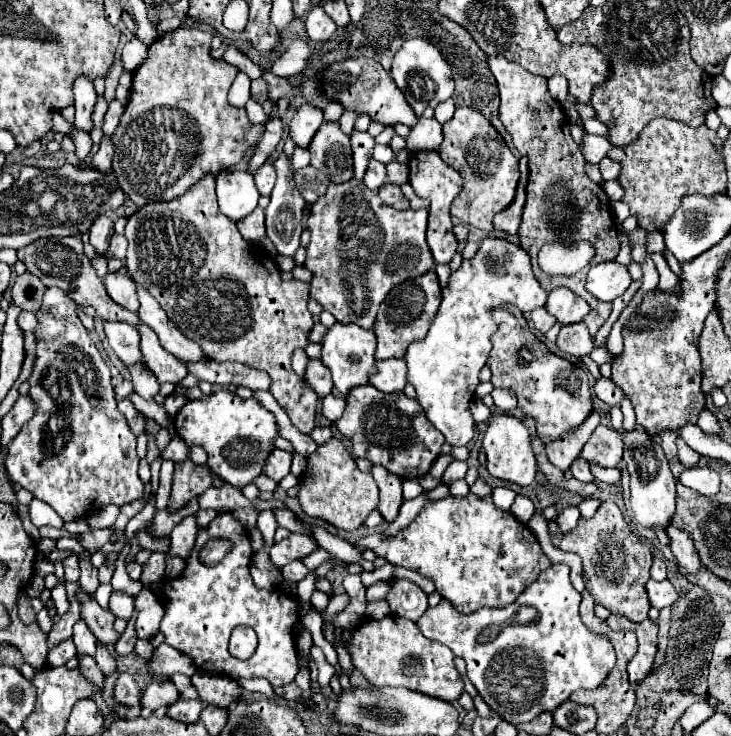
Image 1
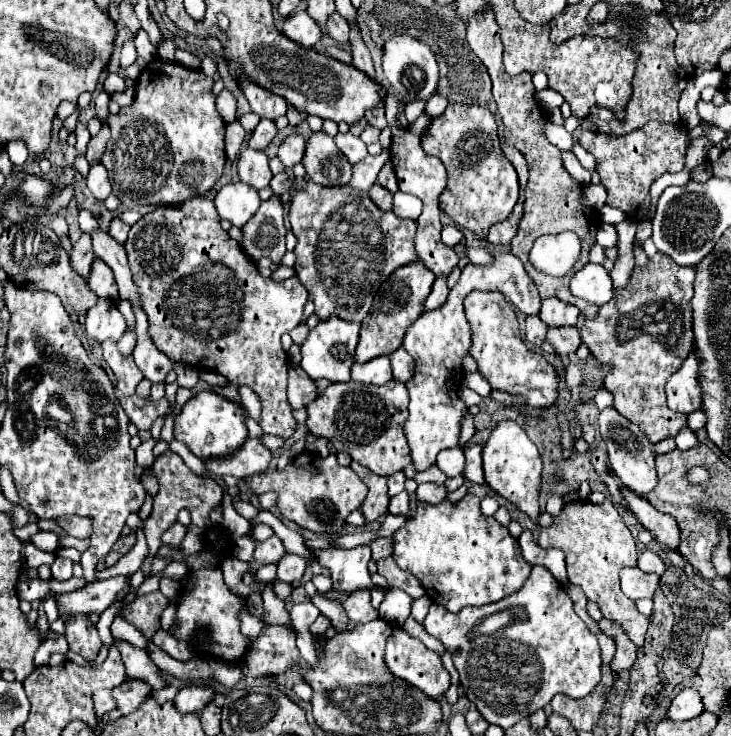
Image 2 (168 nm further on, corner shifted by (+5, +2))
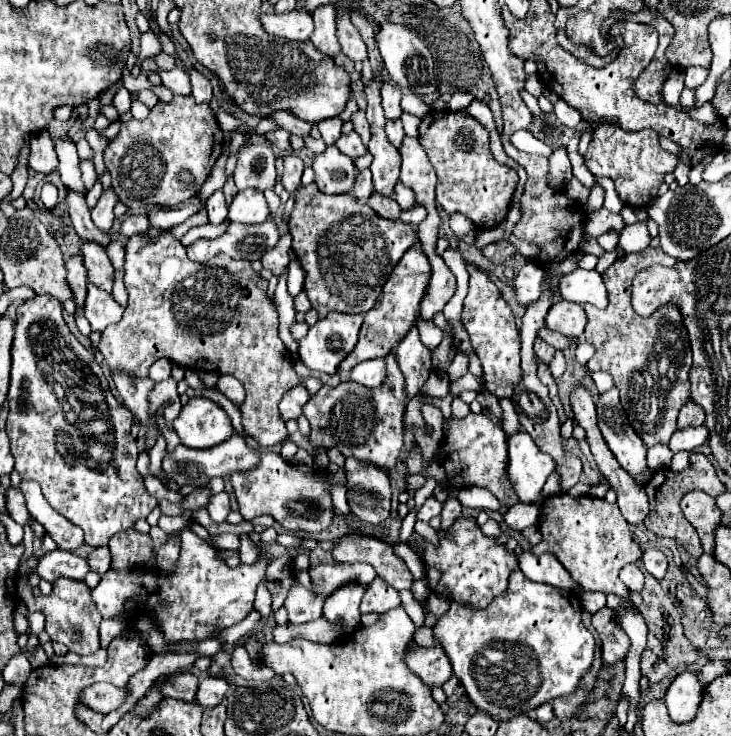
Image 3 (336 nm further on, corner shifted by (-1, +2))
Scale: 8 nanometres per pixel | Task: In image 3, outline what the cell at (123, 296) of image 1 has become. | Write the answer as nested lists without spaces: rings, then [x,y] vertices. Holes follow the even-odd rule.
[[[82,241],[80,255],[82,255],[84,267],[88,271],[88,281],[106,289],[106,291],[112,291],[114,267],[112,267],[104,247],[98,243],[92,243],[92,241]]]

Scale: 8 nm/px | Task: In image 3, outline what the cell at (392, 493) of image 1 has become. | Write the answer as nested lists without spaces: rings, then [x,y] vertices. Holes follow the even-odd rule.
[[[346,457],[348,505],[358,519],[380,525],[390,515],[390,481],[388,471],[356,457]]]

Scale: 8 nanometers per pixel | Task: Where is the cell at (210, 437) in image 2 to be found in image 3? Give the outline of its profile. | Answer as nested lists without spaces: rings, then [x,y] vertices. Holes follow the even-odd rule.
[[[192,397],[172,423],[182,445],[190,449],[208,449],[220,445],[234,433],[228,415],[206,397]]]

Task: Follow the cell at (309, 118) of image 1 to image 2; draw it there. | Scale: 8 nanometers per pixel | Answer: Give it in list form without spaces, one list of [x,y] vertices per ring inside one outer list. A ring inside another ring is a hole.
[[[290,133],[290,135],[282,141],[282,145],[280,145],[280,149],[278,149],[278,157],[282,159],[282,163],[284,163],[286,167],[292,167],[294,163],[302,161],[304,149],[306,149],[306,139],[304,139],[304,135],[300,135],[300,133]]]

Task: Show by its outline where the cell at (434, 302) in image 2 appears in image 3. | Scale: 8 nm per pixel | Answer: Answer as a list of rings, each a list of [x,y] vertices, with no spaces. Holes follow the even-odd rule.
[[[418,321],[418,331],[420,331],[420,339],[422,339],[424,347],[428,347],[430,351],[440,345],[442,331],[432,321]]]

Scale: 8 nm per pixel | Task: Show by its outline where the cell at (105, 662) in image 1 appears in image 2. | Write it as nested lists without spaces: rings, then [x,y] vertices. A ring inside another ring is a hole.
[[[74,617],[68,625],[66,625],[66,639],[68,645],[74,653],[86,657],[86,659],[96,659],[102,641],[98,637],[96,625],[88,621],[88,617]]]

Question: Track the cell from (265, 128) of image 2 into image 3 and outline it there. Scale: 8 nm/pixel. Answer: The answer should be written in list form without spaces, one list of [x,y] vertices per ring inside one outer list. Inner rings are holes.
[[[276,131],[276,133],[272,133],[272,135],[268,135],[268,141],[272,143],[272,145],[276,145],[278,149],[282,149],[282,151],[286,151],[286,149],[290,149],[290,133],[288,131]]]

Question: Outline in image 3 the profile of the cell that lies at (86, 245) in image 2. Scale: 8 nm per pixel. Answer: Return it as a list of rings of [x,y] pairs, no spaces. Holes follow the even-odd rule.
[[[74,255],[66,261],[66,283],[74,295],[74,303],[76,309],[80,311],[86,299],[86,285],[88,285],[88,277],[86,277],[86,269],[82,265],[82,257]]]

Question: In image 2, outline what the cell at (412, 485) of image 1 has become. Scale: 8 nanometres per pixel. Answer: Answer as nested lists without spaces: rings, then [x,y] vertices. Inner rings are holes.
[[[400,471],[400,473],[394,473],[390,479],[388,479],[388,493],[394,497],[398,495],[400,491],[404,491],[404,483],[406,483],[406,475]]]

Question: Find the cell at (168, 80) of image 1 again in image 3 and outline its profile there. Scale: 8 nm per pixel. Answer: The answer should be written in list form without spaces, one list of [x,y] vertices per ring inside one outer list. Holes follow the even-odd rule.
[[[174,95],[172,103],[156,103],[144,121],[130,119],[122,123],[120,133],[104,149],[104,163],[112,175],[112,189],[126,207],[172,207],[200,191],[222,147],[224,133],[210,105],[198,105],[192,95]]]

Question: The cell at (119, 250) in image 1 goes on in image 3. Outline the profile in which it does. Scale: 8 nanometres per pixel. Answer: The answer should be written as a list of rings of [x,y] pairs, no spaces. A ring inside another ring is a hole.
[[[142,213],[142,215],[132,215],[132,217],[126,217],[126,219],[122,221],[122,233],[124,233],[126,237],[144,233],[148,227],[150,227],[150,221],[148,221],[148,215],[146,215],[146,213]]]

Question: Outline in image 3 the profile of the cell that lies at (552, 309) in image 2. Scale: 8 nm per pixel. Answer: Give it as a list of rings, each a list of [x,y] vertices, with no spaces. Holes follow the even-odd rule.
[[[556,301],[546,317],[546,327],[574,339],[578,339],[584,333],[584,325],[586,325],[586,313],[578,303]]]

